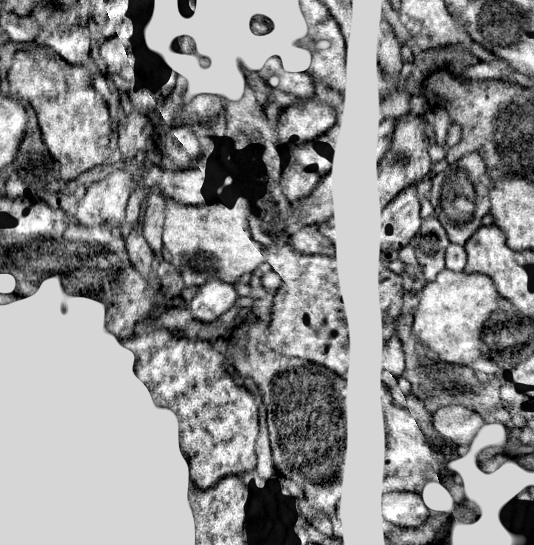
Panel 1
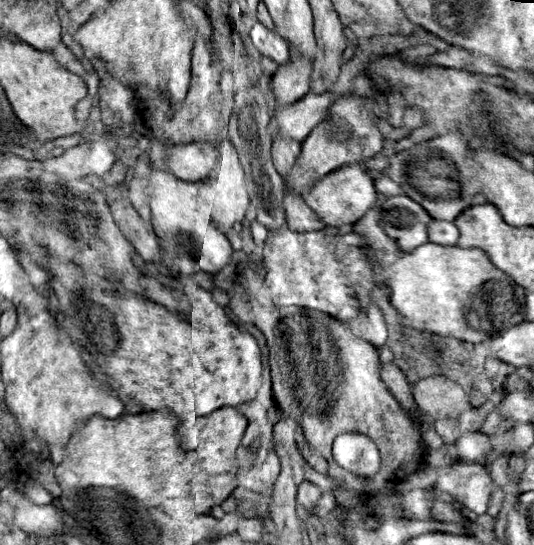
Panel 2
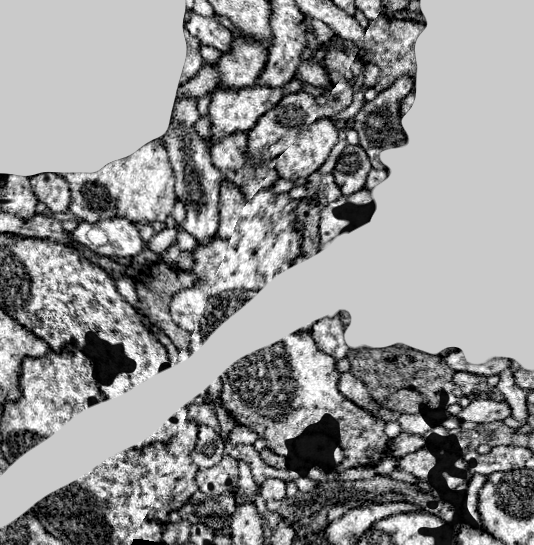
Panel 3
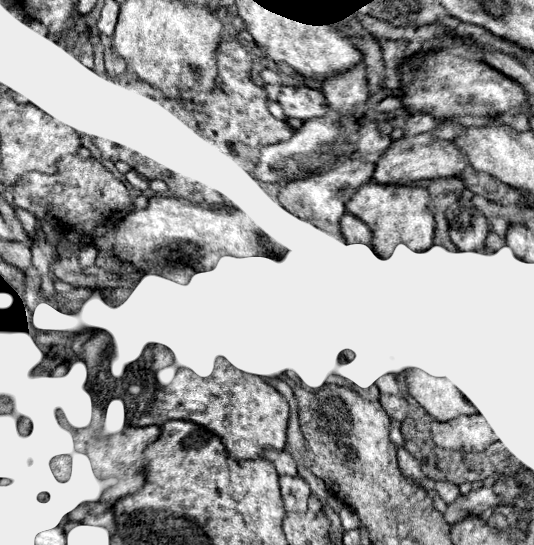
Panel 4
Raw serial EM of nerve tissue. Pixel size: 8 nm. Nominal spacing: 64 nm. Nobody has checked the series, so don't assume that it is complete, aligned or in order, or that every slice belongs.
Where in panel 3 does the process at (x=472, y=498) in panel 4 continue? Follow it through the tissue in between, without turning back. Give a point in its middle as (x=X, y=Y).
(x=485, y=411)

